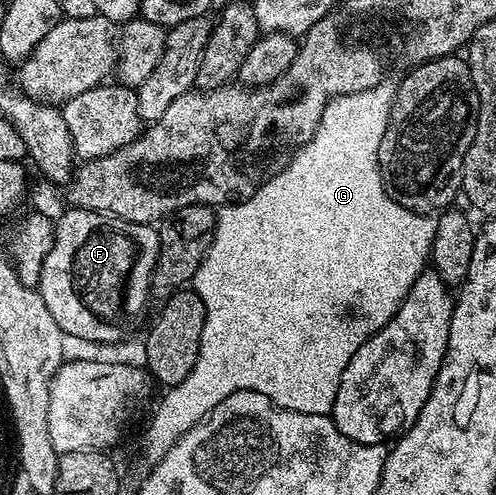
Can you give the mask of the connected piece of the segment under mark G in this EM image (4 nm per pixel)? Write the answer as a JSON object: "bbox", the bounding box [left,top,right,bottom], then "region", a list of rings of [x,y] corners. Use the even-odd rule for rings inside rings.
{"bbox":[140,82,426,466],"region":[[[381,82],[375,88],[362,90],[345,96],[335,96],[326,106],[322,114],[322,122],[308,142],[296,151],[291,162],[277,172],[275,176],[268,177],[263,184],[248,200],[229,202],[216,212],[216,233],[212,239],[210,250],[206,258],[198,266],[196,277],[190,281],[191,287],[202,298],[202,306],[206,306],[206,322],[202,326],[202,338],[198,346],[198,360],[194,362],[194,370],[186,374],[186,378],[180,384],[171,385],[168,392],[160,400],[148,429],[144,432],[144,453],[140,460],[145,466],[151,466],[162,462],[164,453],[186,434],[198,421],[204,420],[226,398],[230,398],[232,392],[238,390],[254,390],[258,394],[266,394],[278,406],[286,410],[298,410],[302,414],[329,415],[334,406],[334,398],[338,394],[338,382],[342,378],[342,370],[354,358],[358,346],[362,346],[382,326],[394,318],[394,314],[400,308],[400,303],[406,298],[410,286],[420,277],[426,268],[426,248],[420,244],[412,244],[412,220],[413,213],[407,210],[384,188],[384,179],[380,177],[380,163],[378,162],[378,146],[382,146],[382,138],[386,134],[386,126],[392,109],[394,95],[393,85]]]}

